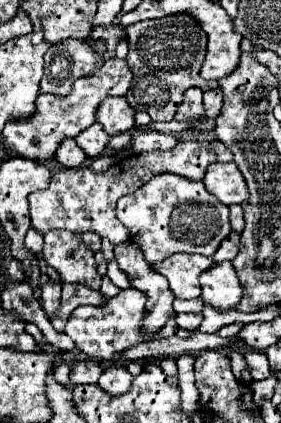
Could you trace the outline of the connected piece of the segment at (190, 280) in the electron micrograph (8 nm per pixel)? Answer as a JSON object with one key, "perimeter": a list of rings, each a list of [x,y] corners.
{"perimeter":[[[176,253],[152,267],[168,279],[170,289],[178,299],[194,299],[200,297],[200,283],[198,283],[200,275],[206,273],[212,265],[214,265],[212,257]]]}

